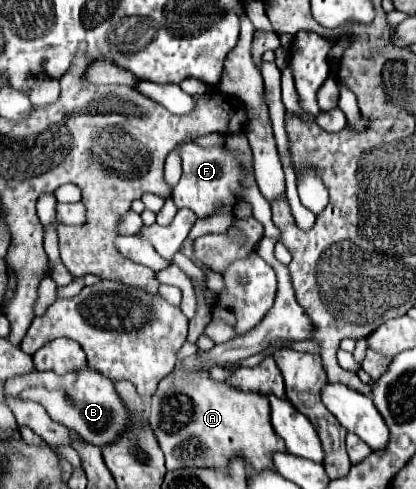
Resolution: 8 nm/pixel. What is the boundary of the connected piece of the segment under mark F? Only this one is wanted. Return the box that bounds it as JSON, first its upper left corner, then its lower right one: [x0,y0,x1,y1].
[173,142,241,218]

